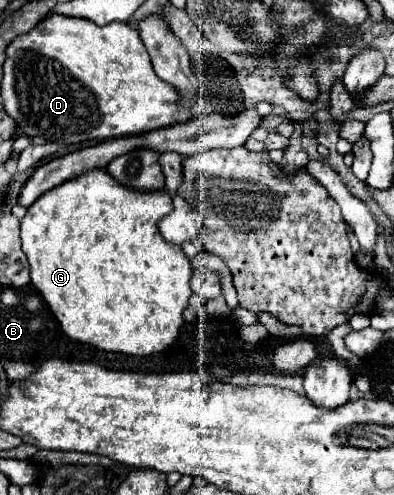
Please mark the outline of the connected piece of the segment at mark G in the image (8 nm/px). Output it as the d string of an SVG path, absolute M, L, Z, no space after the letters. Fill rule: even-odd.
M97 169L97 171L85 173L77 179L71 179L67 183L63 183L61 187L55 187L49 193L41 195L29 207L27 215L21 219L21 241L23 241L23 251L25 251L29 267L31 267L29 269L31 285L41 293L41 297L45 299L49 309L53 311L55 319L59 321L61 331L65 331L65 335L69 339L93 345L101 351L113 351L113 353L135 355L135 357L145 357L145 355L159 353L159 351L163 351L163 349L167 349L169 345L175 343L175 339L179 337L179 329L183 327L183 311L185 311L187 301L193 293L193 289L191 289L193 267L191 267L189 257L181 251L181 247L173 247L173 243L165 243L165 239L161 239L161 233L157 231L157 221L163 215L167 215L171 209L173 209L173 203L171 203L171 195L167 191L145 193L145 191L125 189L123 185L115 183L115 179L105 169Z

